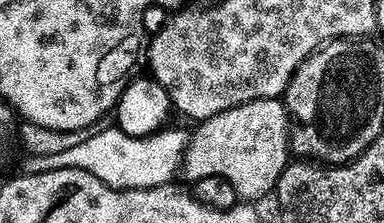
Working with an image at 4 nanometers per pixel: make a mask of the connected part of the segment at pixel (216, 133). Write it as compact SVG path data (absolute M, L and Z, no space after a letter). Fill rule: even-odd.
M280 99L252 100L246 104L235 106L231 110L223 110L223 114L215 114L211 118L200 121L197 128L188 137L185 145L183 172L193 180L205 180L208 176L218 176L226 180L240 199L245 202L257 202L260 196L274 191L279 174L283 174L285 165L290 163L291 149L289 146L289 116L285 105Z

